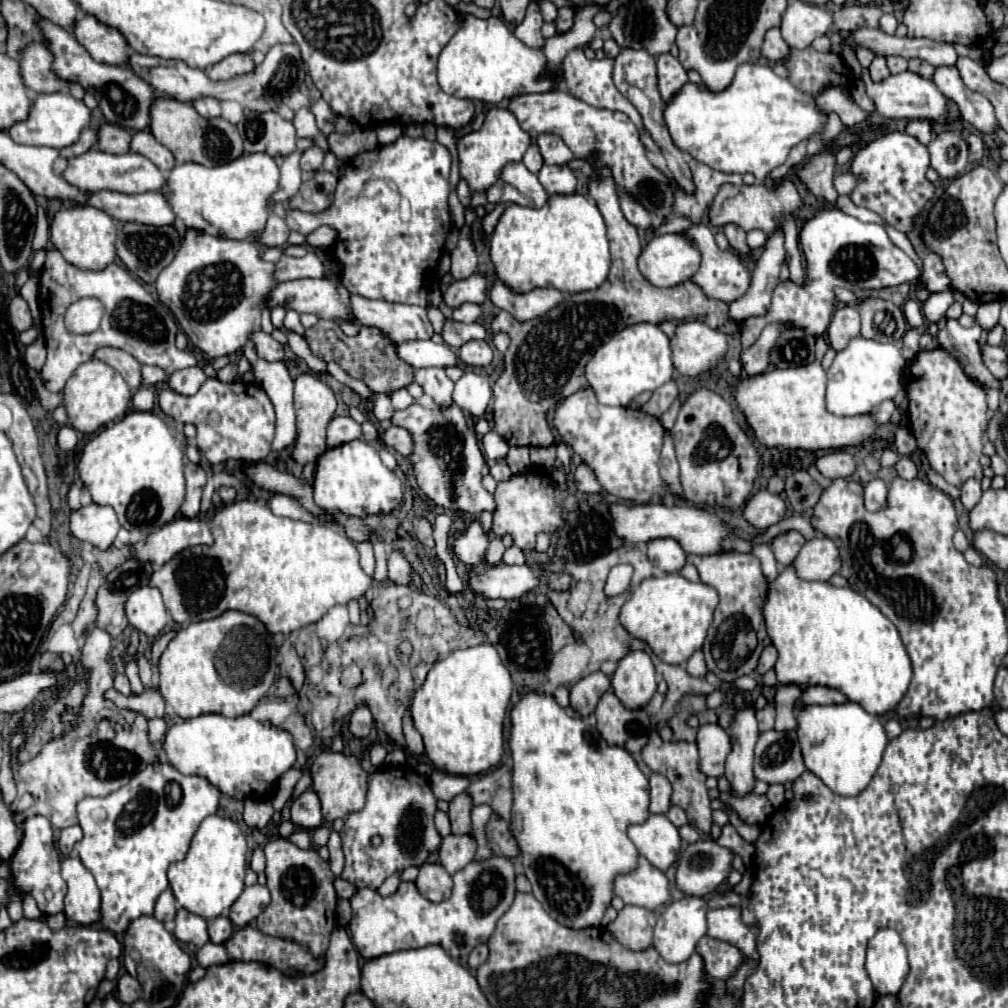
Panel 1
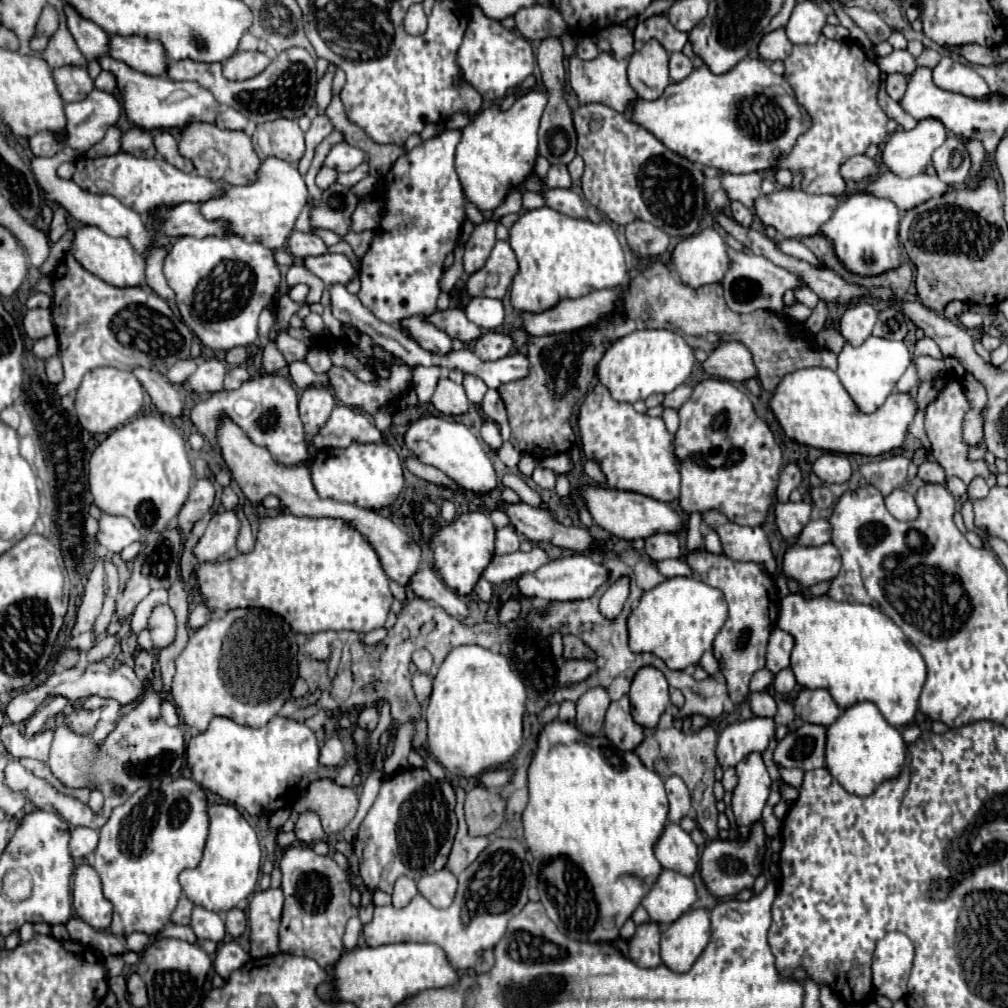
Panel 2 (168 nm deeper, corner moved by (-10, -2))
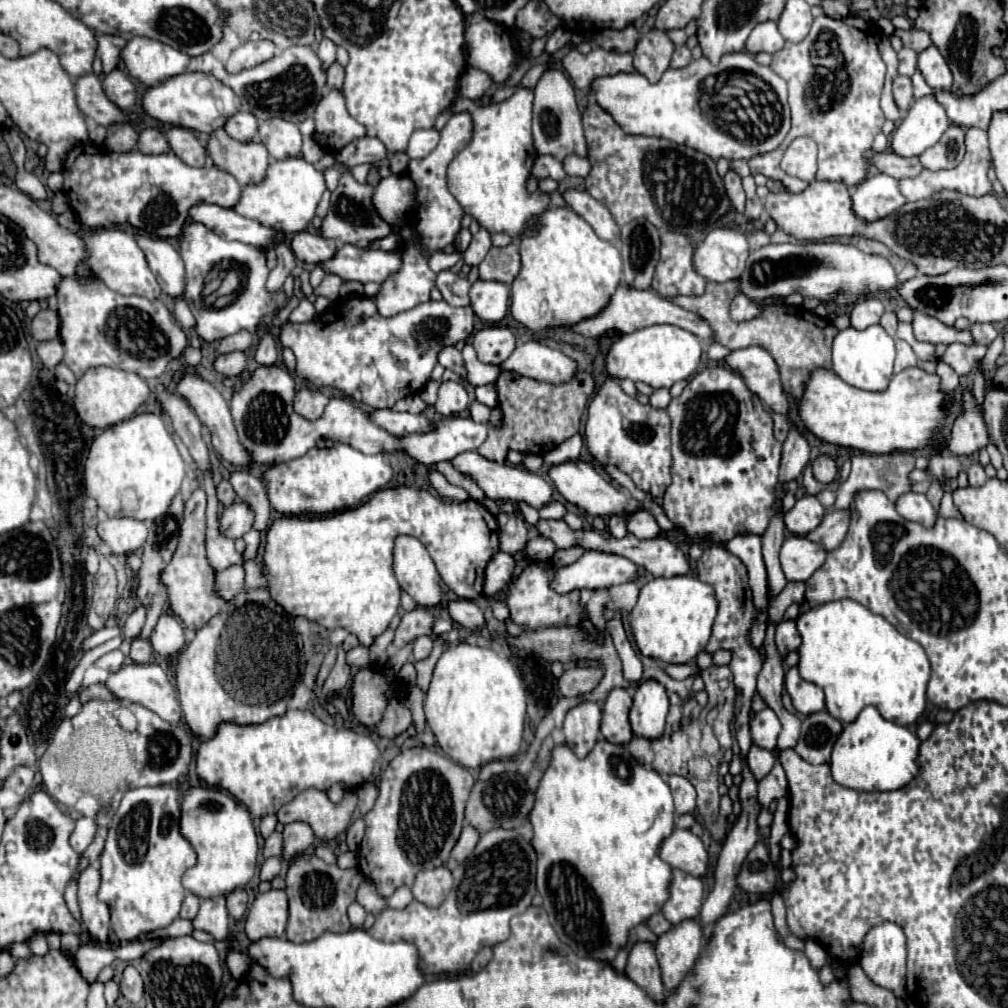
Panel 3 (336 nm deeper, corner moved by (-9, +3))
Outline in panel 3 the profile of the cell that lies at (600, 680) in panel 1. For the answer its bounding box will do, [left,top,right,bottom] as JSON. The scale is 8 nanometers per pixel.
[563,700,601,756]

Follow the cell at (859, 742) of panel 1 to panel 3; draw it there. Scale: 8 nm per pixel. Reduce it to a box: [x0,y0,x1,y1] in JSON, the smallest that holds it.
[831,706,919,792]

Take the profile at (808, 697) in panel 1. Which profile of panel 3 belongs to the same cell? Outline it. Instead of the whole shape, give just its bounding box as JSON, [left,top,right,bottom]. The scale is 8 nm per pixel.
[785,668,825,716]

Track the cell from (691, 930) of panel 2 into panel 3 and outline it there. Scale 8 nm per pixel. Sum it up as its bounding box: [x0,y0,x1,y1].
[655,918,703,992]

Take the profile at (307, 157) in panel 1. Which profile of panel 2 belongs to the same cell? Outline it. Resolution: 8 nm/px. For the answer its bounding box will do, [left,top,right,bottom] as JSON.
[324,141,368,171]

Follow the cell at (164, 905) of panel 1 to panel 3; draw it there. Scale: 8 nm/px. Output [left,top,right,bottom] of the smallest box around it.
[181,892,199,920]

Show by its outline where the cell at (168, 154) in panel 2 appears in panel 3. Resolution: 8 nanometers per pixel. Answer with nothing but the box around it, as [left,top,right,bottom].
[165,128,205,166]

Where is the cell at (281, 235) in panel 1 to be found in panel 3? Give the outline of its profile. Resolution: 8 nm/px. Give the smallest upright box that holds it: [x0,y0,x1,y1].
[291,232,337,264]

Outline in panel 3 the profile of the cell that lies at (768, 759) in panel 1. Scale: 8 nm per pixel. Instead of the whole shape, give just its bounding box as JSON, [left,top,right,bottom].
[793,712,843,764]

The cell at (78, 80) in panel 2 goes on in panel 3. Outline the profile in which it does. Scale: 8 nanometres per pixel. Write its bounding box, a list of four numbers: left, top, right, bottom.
[75,72,137,126]

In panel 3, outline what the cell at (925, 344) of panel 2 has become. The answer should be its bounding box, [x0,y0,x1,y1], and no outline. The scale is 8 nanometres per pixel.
[911,312,973,344]

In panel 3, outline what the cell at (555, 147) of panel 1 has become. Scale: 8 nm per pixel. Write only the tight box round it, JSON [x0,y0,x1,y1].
[533,68,587,160]

